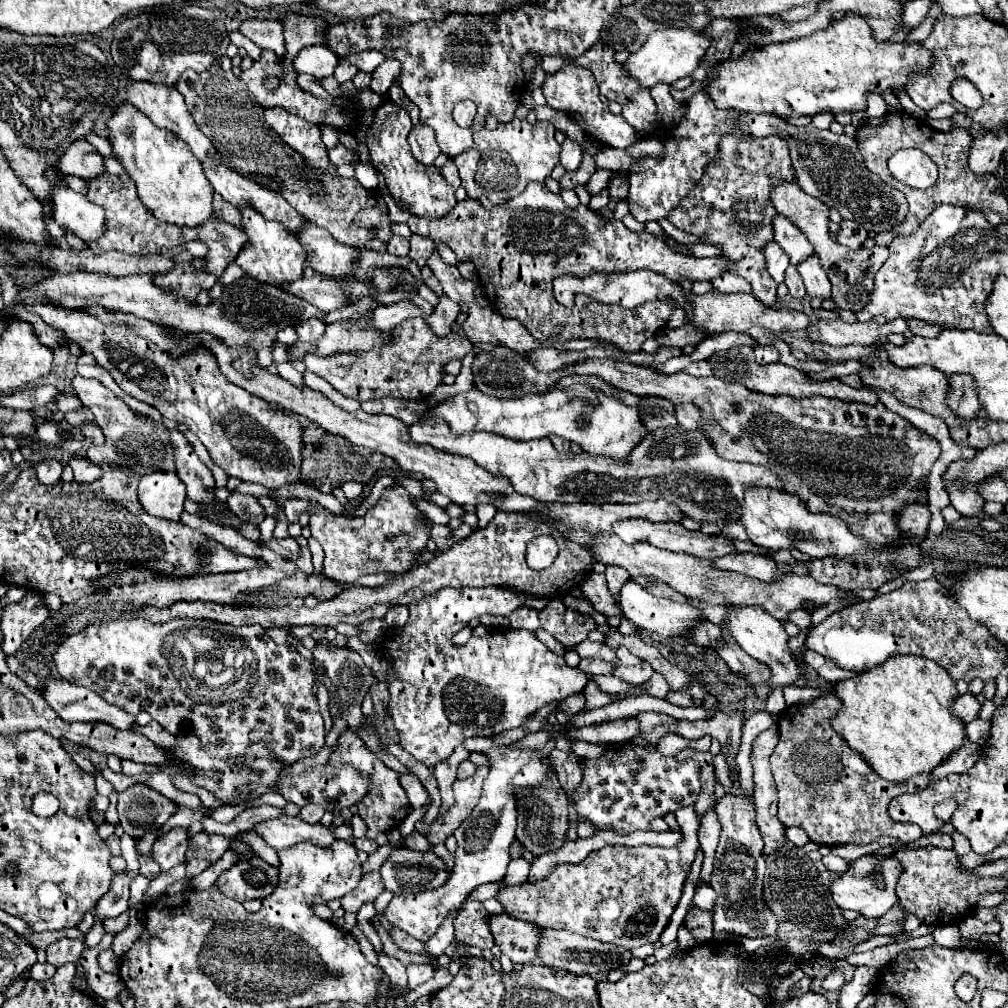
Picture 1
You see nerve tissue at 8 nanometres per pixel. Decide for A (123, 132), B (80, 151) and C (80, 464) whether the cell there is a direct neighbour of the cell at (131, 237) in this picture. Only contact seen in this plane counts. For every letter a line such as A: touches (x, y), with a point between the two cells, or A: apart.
A: touches (147, 207)
B: touches (94, 176)
C: apart

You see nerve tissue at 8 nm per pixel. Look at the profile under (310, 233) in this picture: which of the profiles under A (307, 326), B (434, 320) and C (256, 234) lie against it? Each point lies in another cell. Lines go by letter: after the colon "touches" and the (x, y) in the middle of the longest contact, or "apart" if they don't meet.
A: apart
B: apart
C: touches (303, 248)

